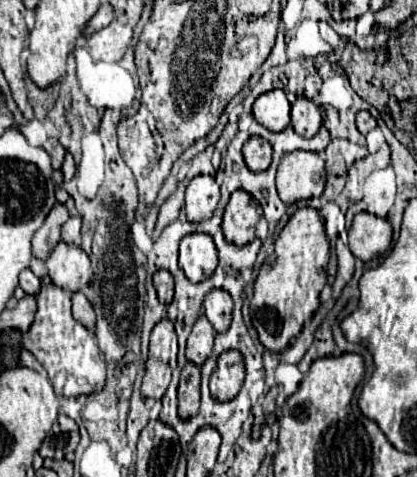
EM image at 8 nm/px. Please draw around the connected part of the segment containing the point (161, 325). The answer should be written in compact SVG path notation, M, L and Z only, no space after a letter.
M164 318L160 320L150 336L150 356L146 362L146 374L142 382L142 396L162 398L172 376L170 368L170 348L176 340L174 324Z

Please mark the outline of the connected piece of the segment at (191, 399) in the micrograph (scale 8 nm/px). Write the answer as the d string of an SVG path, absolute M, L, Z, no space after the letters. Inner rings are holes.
M186 362L178 384L178 412L182 418L194 416L200 408L200 368Z

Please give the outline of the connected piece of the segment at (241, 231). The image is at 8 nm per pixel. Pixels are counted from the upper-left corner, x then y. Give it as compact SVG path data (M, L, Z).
M236 190L224 210L222 230L228 242L248 244L256 238L256 224L262 218L260 202L246 190Z

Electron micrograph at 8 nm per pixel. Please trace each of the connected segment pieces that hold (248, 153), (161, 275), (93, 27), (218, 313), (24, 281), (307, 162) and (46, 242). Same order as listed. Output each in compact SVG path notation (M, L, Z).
M252 136L244 144L244 160L252 172L262 172L272 162L272 146L262 136Z
M158 270L154 274L154 288L158 292L158 298L160 302L172 302L172 296L174 296L174 278L168 270Z
M102 2L100 10L94 14L92 22L88 22L88 30L84 30L84 34L88 36L88 34L98 32L100 28L108 26L108 22L112 22L112 18L114 18L114 10L112 10L112 6L110 6L108 2Z
M214 288L204 296L204 316L212 322L216 332L228 330L232 322L232 306L232 296L222 288Z
M22 270L22 274L20 274L20 288L22 288L26 294L38 296L40 286L42 286L42 284L40 284L40 280L34 276L32 270Z
M294 150L282 158L276 174L276 188L284 204L320 196L324 186L326 170L318 152Z
M54 204L54 208L50 210L50 214L46 216L42 228L34 234L32 240L32 254L34 258L46 260L52 252L52 248L60 242L60 228L62 224L68 220L68 210L64 204Z

